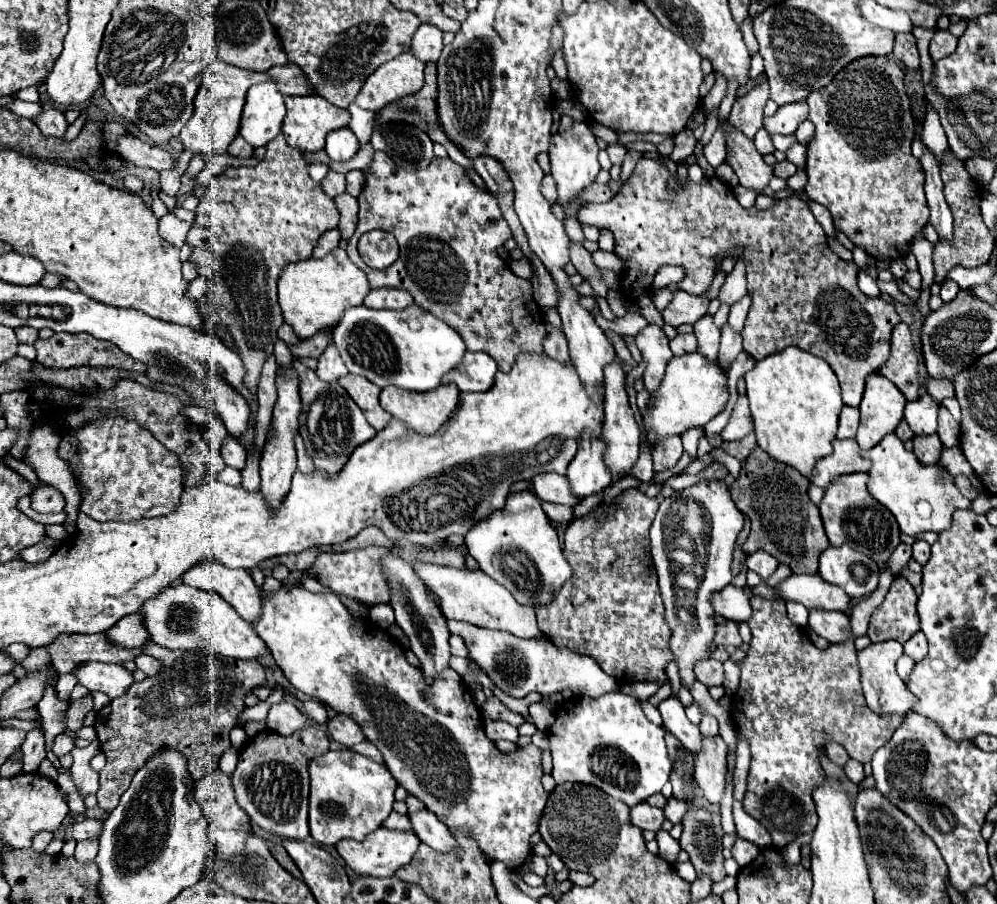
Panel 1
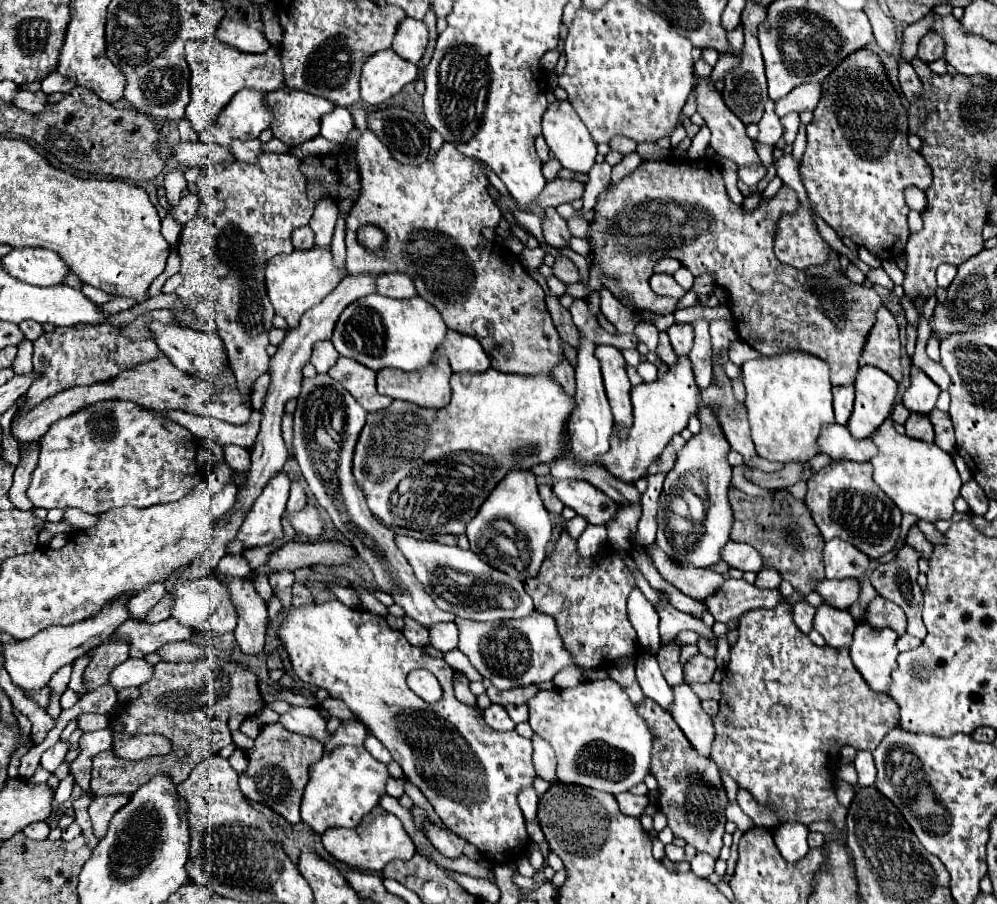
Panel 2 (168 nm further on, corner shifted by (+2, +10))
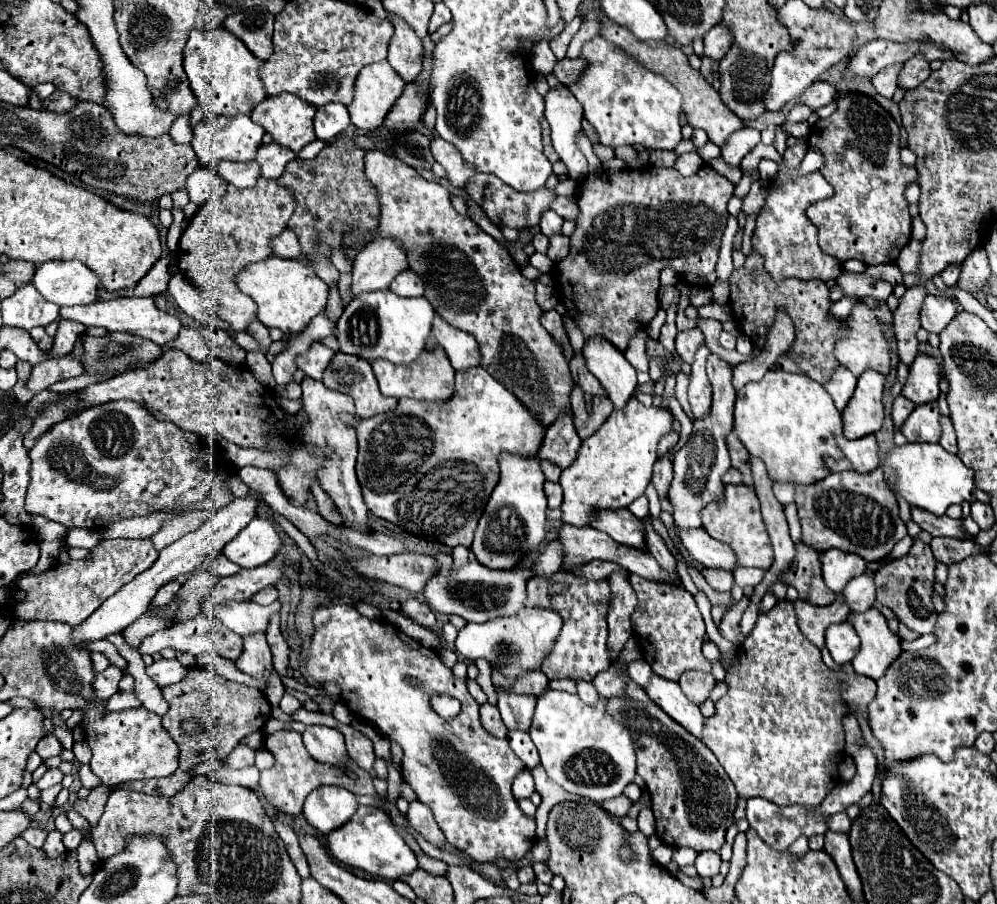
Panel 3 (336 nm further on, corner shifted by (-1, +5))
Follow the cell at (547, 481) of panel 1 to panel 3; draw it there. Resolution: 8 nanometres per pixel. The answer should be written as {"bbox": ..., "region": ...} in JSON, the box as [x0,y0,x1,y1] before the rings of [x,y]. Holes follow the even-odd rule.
{"bbox":[590,508,646,550],"region":[[[628,508],[594,512],[590,526],[606,532],[618,544],[634,546],[638,550],[646,550],[644,522],[638,520],[636,516],[632,516],[632,512]]]}

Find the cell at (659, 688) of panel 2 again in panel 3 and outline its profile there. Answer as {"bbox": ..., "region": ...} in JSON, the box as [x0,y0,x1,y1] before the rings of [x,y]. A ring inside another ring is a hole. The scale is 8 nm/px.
{"bbox":[628,658,652,686],"region":[[[640,658],[640,660],[630,662],[630,666],[628,666],[628,674],[630,674],[630,678],[632,678],[636,684],[644,686],[644,684],[650,680],[652,670],[650,670],[650,664],[644,662],[644,660]]]}

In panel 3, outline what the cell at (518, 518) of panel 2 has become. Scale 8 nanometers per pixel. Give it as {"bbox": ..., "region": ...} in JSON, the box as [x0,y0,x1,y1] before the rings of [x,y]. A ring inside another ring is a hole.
{"bbox":[470,454,546,570],"region":[[[502,454],[502,458],[498,458],[498,466],[500,480],[478,522],[470,550],[480,564],[494,570],[510,570],[514,564],[518,564],[520,556],[534,550],[544,540],[546,496],[542,484],[546,478],[542,474],[538,458],[518,458],[514,454]]]}

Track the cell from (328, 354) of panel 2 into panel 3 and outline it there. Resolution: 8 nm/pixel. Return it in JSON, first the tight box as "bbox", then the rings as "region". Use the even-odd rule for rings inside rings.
{"bbox":[298,342,334,380],"region":[[[314,342],[310,346],[310,350],[306,350],[306,354],[302,354],[302,358],[298,358],[298,368],[306,376],[310,376],[314,380],[320,380],[322,378],[322,372],[330,364],[330,358],[332,356],[334,356],[334,350],[322,346],[320,342]]]}

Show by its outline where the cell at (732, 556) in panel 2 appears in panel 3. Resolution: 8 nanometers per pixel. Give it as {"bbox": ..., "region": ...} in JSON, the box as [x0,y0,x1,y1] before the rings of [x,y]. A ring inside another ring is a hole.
{"bbox":[674,524,738,570],"region":[[[674,524],[674,530],[682,546],[688,550],[688,554],[700,564],[710,568],[724,568],[724,570],[734,570],[738,566],[738,560],[730,550],[730,546],[724,546],[722,542],[714,540],[704,528],[684,530]]]}

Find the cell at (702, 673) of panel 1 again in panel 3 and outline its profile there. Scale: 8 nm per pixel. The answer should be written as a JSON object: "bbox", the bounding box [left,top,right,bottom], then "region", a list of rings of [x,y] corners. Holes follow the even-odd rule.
{"bbox":[678,670,716,704],"region":[[[688,670],[686,674],[682,674],[678,684],[690,700],[694,700],[696,704],[702,704],[710,696],[716,680],[714,680],[712,674],[698,672],[698,670]]]}

